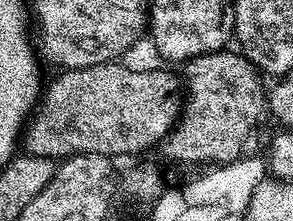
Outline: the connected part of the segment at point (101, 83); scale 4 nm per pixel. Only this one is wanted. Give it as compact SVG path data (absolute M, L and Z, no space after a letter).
M108 62L88 68L69 68L46 81L21 137L21 148L28 156L40 156L56 162L75 153L101 155L108 158L131 156L147 148L160 145L174 128L182 112L183 84L180 77L167 68L155 71L141 70L137 66L126 68L123 62Z

